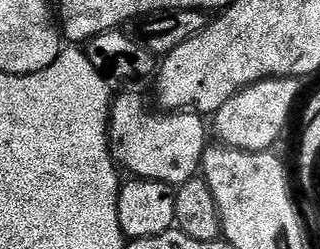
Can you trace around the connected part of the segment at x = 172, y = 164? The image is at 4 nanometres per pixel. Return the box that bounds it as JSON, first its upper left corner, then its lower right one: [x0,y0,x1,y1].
[111,97,209,187]

